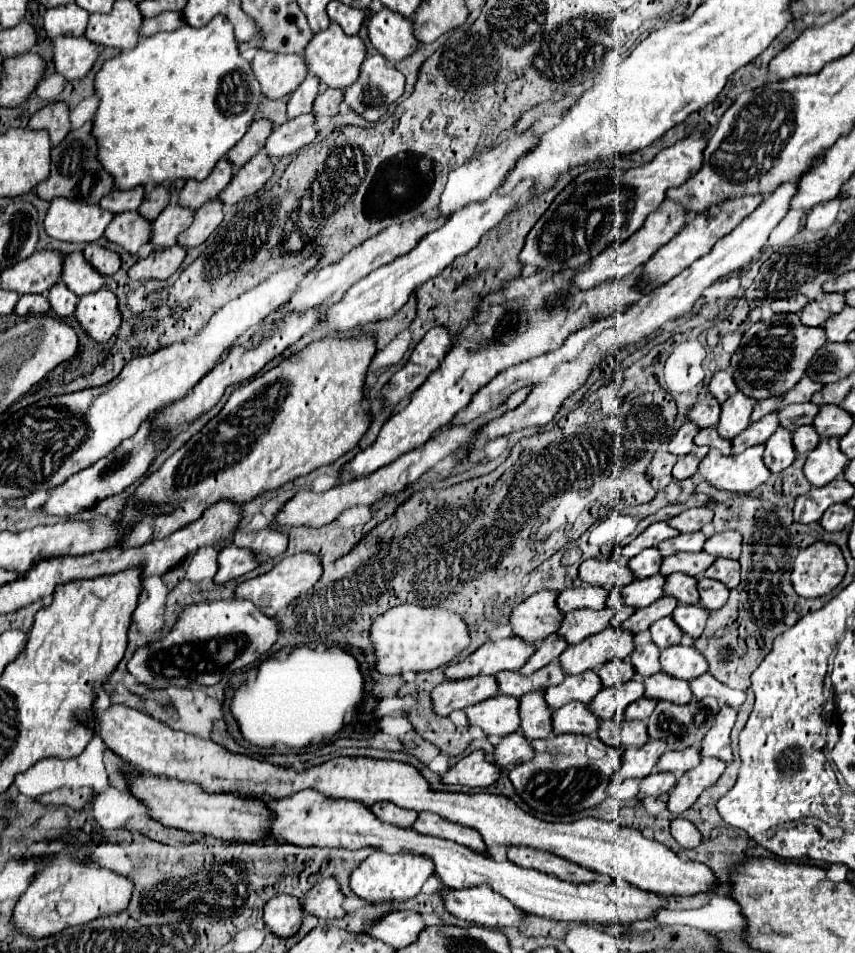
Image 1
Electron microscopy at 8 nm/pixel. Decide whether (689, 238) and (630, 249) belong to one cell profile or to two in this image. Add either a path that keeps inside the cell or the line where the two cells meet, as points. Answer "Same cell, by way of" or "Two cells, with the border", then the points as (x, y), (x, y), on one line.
Two cells, with the border (641, 272), (642, 267), (657, 253), (657, 250), (682, 231), (688, 222), (689, 216)

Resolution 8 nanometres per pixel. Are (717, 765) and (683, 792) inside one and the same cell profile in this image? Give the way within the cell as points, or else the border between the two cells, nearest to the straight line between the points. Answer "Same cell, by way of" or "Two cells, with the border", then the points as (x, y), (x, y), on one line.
Same cell, by way of (699, 783)

